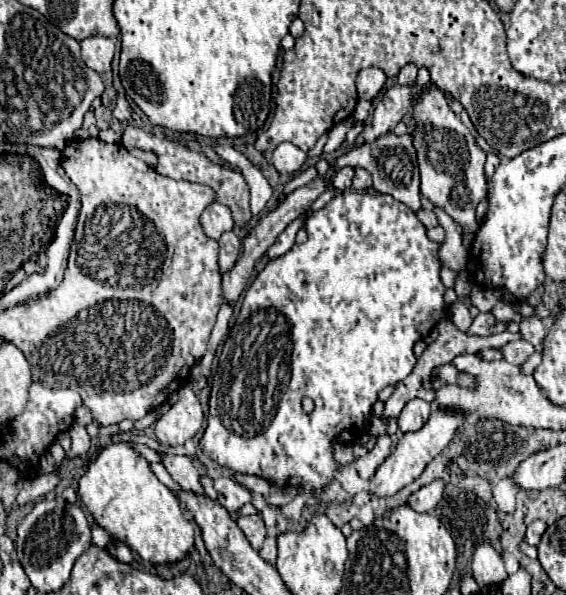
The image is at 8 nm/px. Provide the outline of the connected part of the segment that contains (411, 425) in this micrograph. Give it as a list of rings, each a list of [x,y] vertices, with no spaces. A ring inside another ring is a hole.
[[[411,399],[403,411],[399,413],[399,429],[403,433],[407,431],[419,431],[425,423],[427,423],[427,417],[431,413],[431,405],[423,399]]]

